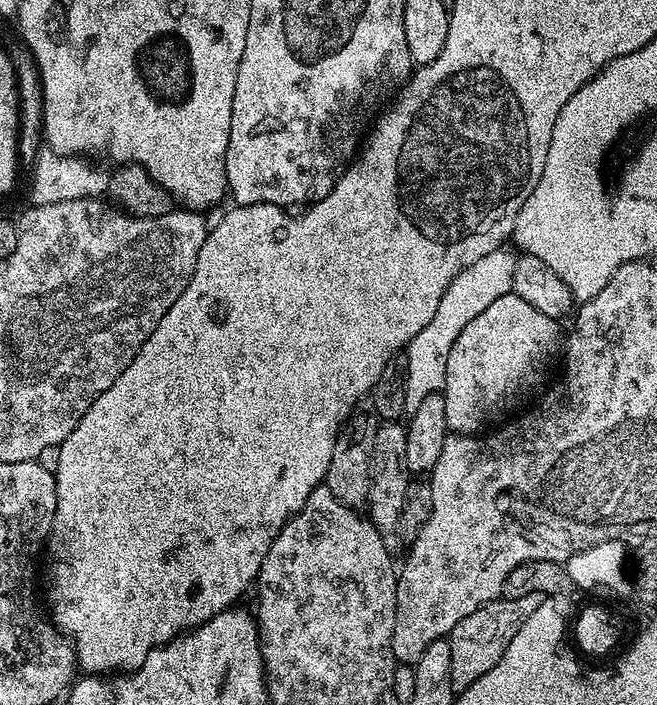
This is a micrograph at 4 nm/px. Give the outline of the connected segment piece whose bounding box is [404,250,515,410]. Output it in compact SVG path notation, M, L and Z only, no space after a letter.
M495 251L486 255L485 258L478 258L477 262L474 262L473 266L468 266L466 270L458 274L454 282L446 290L446 294L442 296L442 301L438 304L438 310L435 311L434 316L426 327L415 335L415 338L408 343L406 349L406 357L408 356L408 364L405 363L405 377L406 382L406 409L414 410L418 406L418 402L422 402L422 398L427 396L437 395L443 389L444 379L446 378L446 361L450 358L450 349L454 346L454 342L457 341L458 334L465 328L467 322L472 322L478 314L482 314L486 310L490 303L497 301L498 298L509 291L512 286L513 276L513 262L515 255L504 254L503 251Z

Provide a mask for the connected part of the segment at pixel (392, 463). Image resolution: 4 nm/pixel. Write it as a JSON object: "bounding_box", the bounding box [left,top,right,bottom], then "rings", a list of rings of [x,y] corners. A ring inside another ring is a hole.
{"bounding_box":[366,423,412,556],"rings":[[[381,423],[375,439],[372,480],[366,501],[368,517],[378,532],[382,534],[387,552],[393,556],[401,555],[406,546],[406,542],[400,534],[404,500],[406,500],[406,492],[412,481],[411,473],[405,466],[407,433],[408,429],[403,423]],[[391,542],[395,543],[394,548],[391,547]]]}

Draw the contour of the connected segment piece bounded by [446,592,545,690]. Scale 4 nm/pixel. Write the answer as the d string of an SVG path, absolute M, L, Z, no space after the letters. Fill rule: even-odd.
M531 592L526 594L526 598L517 600L491 600L486 606L474 610L474 614L462 618L458 626L454 626L454 630L446 637L450 646L450 678L453 689L469 688L500 661L502 654L506 654L506 646L510 646L514 634L518 634L522 622L526 622L526 618L534 614L538 606L542 606L544 597L537 592Z

